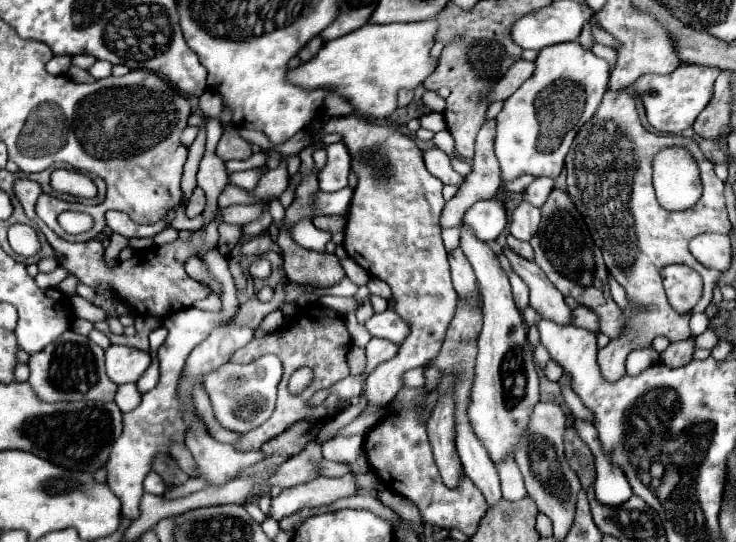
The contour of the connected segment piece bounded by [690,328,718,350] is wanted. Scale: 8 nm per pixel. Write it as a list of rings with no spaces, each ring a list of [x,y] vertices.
[[[708,328],[704,334],[700,334],[700,336],[692,336],[690,340],[694,342],[694,346],[696,346],[696,348],[708,348],[708,350],[710,350],[710,348],[714,348],[714,346],[716,346],[716,342],[718,342],[716,334],[714,334],[710,328]]]

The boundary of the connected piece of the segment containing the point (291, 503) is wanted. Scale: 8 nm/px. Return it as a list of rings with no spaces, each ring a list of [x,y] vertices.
[[[352,474],[340,476],[340,478],[322,478],[318,476],[312,482],[294,486],[294,488],[284,488],[274,500],[272,500],[272,512],[270,516],[274,520],[280,520],[284,516],[294,514],[300,508],[314,508],[314,506],[328,506],[336,502],[338,498],[354,496],[358,494],[360,486],[356,484]]]

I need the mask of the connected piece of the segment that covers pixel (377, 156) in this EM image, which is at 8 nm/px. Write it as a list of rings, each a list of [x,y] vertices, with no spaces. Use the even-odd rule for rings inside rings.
[[[332,116],[318,132],[312,134],[312,142],[320,140],[324,132],[340,132],[344,136],[342,142],[346,144],[352,156],[352,170],[358,176],[358,186],[354,190],[354,196],[348,208],[344,248],[358,266],[362,266],[376,278],[384,280],[392,288],[392,294],[396,300],[394,308],[410,326],[410,336],[402,342],[398,354],[392,360],[382,362],[366,380],[364,396],[366,396],[368,406],[386,408],[404,386],[404,374],[410,368],[428,366],[438,356],[446,330],[450,326],[450,320],[454,318],[458,294],[452,288],[450,270],[448,270],[448,252],[444,250],[444,244],[440,238],[440,224],[438,224],[440,212],[444,208],[444,198],[442,198],[444,184],[426,170],[422,150],[414,144],[414,140],[390,126],[370,124],[364,116]]]

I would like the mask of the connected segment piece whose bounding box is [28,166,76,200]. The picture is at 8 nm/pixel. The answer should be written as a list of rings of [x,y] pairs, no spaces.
[[[50,166],[50,168],[46,168],[44,172],[38,172],[38,174],[28,174],[28,178],[30,180],[34,180],[34,182],[38,182],[42,188],[44,188],[44,192],[48,192],[48,194],[52,194],[52,196],[60,196],[60,198],[66,198],[66,200],[76,200],[76,198],[72,198],[72,196],[66,196],[66,194],[58,194],[52,186],[50,186],[50,174],[52,174],[52,170],[54,170],[56,166]]]

